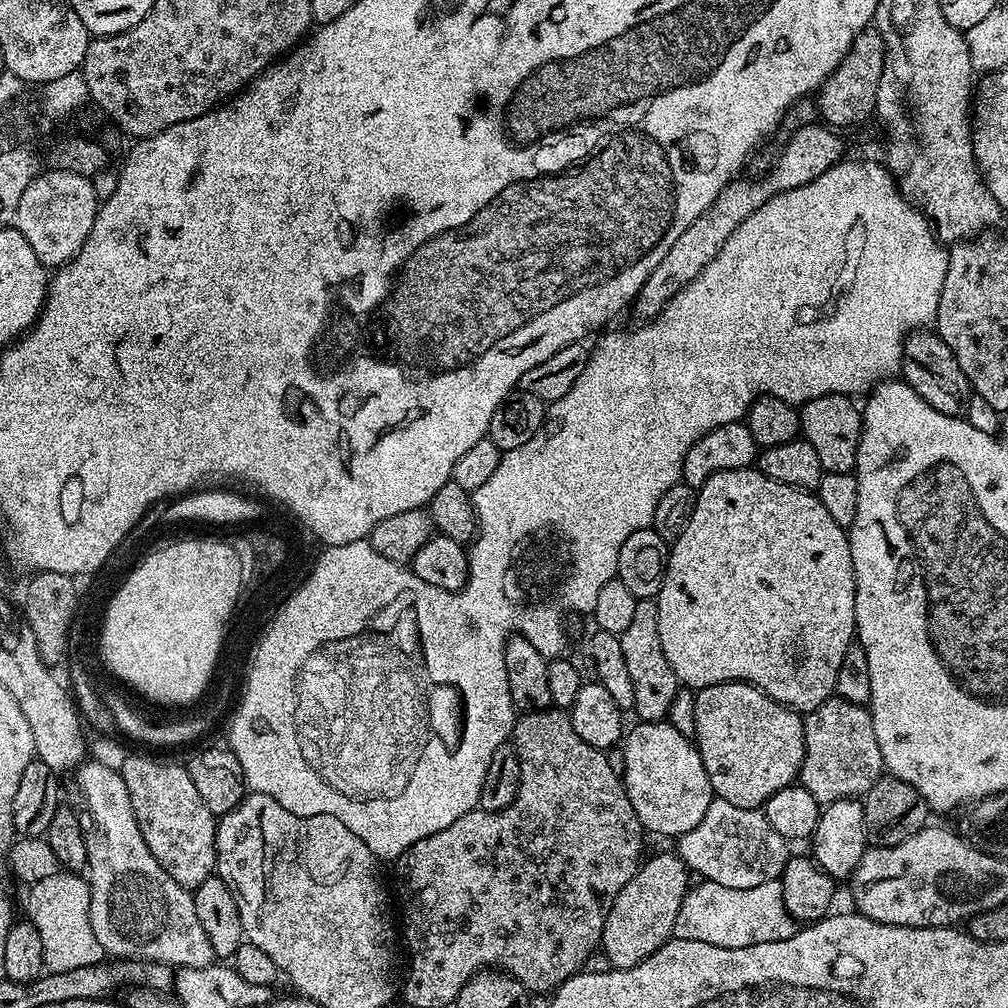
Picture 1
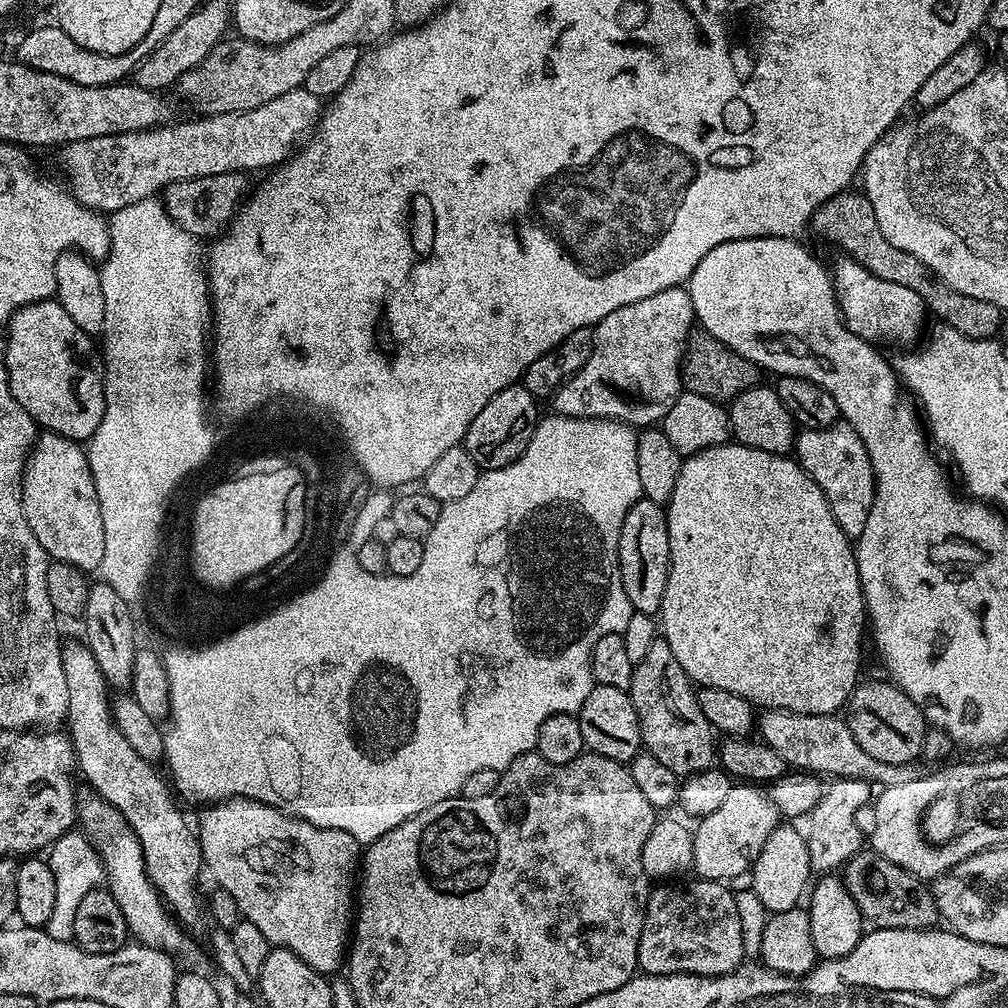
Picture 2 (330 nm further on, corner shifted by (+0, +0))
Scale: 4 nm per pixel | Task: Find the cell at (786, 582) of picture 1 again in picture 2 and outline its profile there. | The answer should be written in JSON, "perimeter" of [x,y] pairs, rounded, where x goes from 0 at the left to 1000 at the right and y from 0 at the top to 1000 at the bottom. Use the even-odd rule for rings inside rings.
{"perimeter":[[[723,438],[688,449],[676,459],[673,478],[669,478],[669,490],[661,501],[665,554],[661,585],[657,589],[657,601],[653,608],[653,623],[669,645],[673,661],[681,665],[688,680],[712,685],[724,685],[740,692],[754,704],[775,702],[792,708],[823,710],[832,707],[840,699],[841,689],[849,683],[853,671],[853,634],[859,631],[859,604],[857,586],[849,561],[846,537],[831,522],[815,486],[799,469],[789,455],[772,448],[748,446],[739,440]]]}

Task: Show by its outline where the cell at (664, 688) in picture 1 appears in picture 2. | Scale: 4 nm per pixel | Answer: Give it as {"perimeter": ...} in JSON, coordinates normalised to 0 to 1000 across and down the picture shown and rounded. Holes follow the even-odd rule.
{"perimeter":[[[652,633],[637,657],[629,660],[627,676],[621,686],[633,708],[638,745],[649,748],[649,752],[673,772],[682,772],[707,761],[712,750],[708,734],[706,738],[707,720],[700,708],[696,708],[696,700],[692,700],[691,684],[686,673],[677,661],[673,661],[669,645],[665,645],[659,634]]]}

